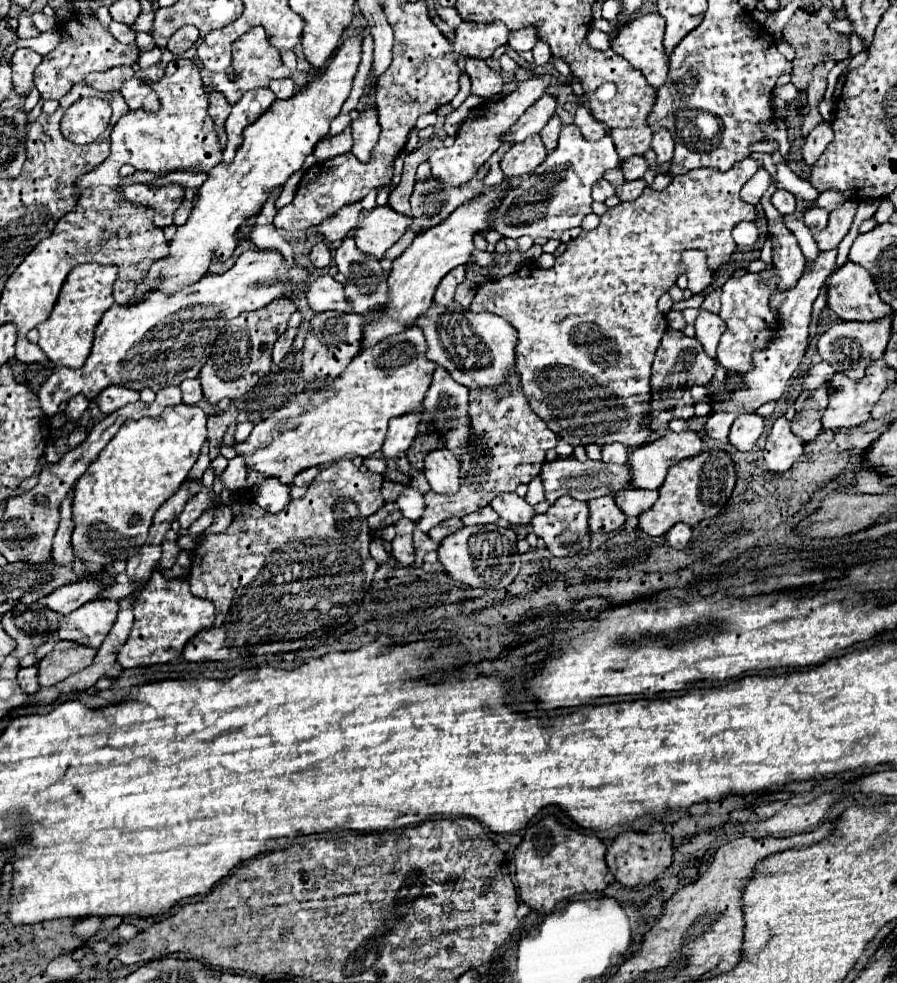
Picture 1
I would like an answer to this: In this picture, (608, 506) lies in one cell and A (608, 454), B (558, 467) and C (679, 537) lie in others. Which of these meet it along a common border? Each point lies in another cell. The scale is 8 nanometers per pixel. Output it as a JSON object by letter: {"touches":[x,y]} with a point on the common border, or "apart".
{"A":"apart","B":{"touches":[601,496]},"C":"apart"}

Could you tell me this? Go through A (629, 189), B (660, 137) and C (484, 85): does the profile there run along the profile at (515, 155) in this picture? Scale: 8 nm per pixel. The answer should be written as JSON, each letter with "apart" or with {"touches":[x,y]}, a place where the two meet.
{"A":"apart","B":"apart","C":"apart"}

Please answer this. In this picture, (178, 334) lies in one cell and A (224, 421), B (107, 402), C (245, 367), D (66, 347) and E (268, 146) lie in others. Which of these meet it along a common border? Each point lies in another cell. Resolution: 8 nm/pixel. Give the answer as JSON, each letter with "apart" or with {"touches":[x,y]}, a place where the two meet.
{"A":"apart","B":{"touches":[117,385]},"C":{"touches":[230,319]},"D":{"touches":[91,346]},"E":{"touches":[174,293]}}

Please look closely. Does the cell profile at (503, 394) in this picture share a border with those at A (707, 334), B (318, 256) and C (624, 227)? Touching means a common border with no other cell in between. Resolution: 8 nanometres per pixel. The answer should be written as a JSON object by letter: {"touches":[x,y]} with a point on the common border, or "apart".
{"A":"apart","B":"apart","C":{"touches":[531,406]}}

